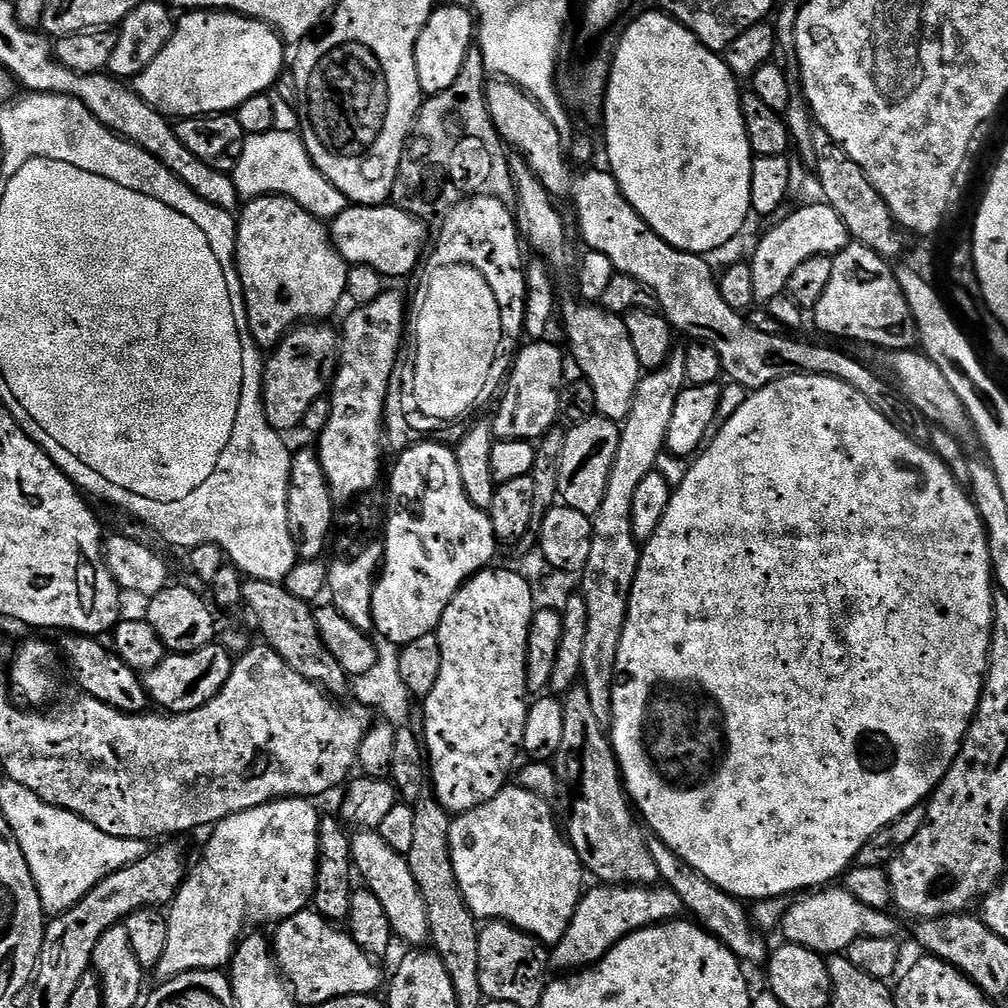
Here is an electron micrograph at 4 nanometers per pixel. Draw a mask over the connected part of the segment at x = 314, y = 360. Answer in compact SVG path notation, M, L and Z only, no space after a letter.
M308 322L303 326L297 326L271 349L264 366L264 413L266 422L275 432L288 434L291 428L299 429L303 422L303 415L310 408L316 399L325 395L330 381L338 367L338 357L340 355L341 337L329 325L324 322Z

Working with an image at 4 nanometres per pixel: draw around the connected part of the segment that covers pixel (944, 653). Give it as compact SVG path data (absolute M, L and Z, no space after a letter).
M787 376L775 380L770 386L755 389L729 418L709 448L701 451L695 460L696 465L685 474L684 481L675 485L666 514L662 514L662 522L658 522L658 530L654 530L640 554L640 565L632 583L628 613L622 630L622 642L618 646L616 683L612 685L612 749L616 752L616 761L620 764L624 790L628 793L628 799L634 805L639 819L646 825L647 831L666 842L666 846L670 846L670 850L674 850L678 858L698 870L698 874L710 878L714 886L718 886L729 896L735 896L741 902L788 898L791 897L791 892L803 893L805 890L816 890L839 881L844 873L853 867L858 850L862 850L862 846L866 846L866 842L870 842L870 838L874 838L878 830L890 826L890 822L909 812L915 804L924 804L931 797L932 791L947 774L948 767L959 754L964 735L976 716L976 707L984 689L984 676L988 673L994 595L988 535L965 485L956 481L954 474L950 474L948 467L935 456L931 447L918 443L909 433L886 422L886 418L882 418L882 414L878 414L878 410L874 410L874 406L870 406L870 402L862 398L862 394L858 394L858 390L834 378Z

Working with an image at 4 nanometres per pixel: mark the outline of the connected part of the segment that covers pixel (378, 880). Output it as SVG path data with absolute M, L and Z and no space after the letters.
M360 830L351 837L352 863L358 876L361 876L363 887L368 888L382 902L386 909L386 918L390 918L390 926L397 937L400 936L408 946L420 946L429 939L428 915L424 899L420 893L418 882L414 882L414 874L410 874L408 857L398 854L391 846L382 842L379 831Z

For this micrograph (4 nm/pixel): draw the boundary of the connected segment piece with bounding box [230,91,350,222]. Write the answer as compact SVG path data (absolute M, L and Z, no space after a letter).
M275 91L271 93L274 102L275 130L266 134L247 137L244 141L242 158L238 158L238 166L230 174L234 186L241 198L255 198L257 196L289 196L298 206L302 206L321 222L331 222L342 210L350 207L350 202L314 166L310 154L306 150L304 141L300 139L299 111L285 103L281 95Z

